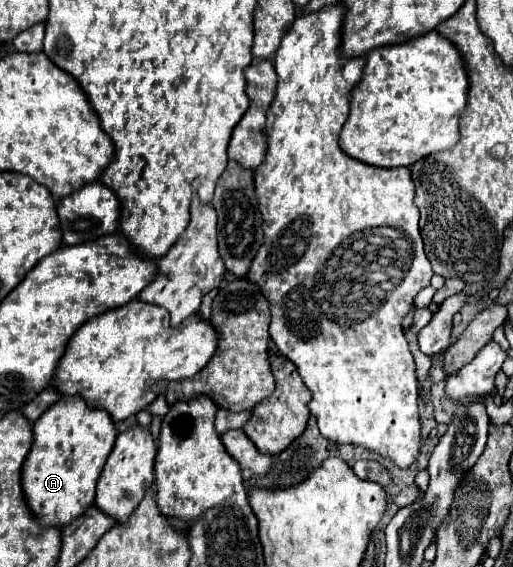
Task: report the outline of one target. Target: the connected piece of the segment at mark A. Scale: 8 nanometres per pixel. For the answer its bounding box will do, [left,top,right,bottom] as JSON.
[22,395,116,527]

